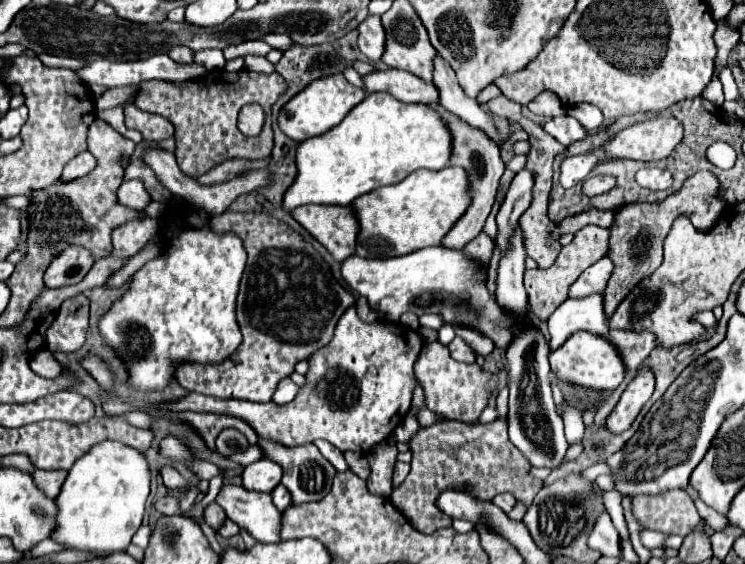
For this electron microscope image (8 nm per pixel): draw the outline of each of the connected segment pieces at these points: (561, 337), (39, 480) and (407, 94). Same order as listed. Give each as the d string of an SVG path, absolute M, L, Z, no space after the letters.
M592 293L582 299L566 299L550 315L548 331L552 337L552 349L558 349L576 331L606 335L608 319L604 313L604 293Z
M38 469L38 471L32 473L36 485L38 485L48 497L58 497L60 487L62 487L62 483L66 481L66 475L68 475L68 471L64 471L64 469L58 469L58 471L40 471L40 469Z
M400 69L376 71L362 77L366 93L386 91L402 103L438 103L438 89L434 83L426 83L416 75Z

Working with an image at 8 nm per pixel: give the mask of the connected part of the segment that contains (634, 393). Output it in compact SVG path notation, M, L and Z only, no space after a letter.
M642 367L636 373L636 377L628 383L626 391L622 393L618 405L614 407L612 415L606 419L606 425L612 433L622 433L634 423L640 409L650 399L652 391L654 391L654 383L656 383L656 379L654 379L654 371L650 367Z

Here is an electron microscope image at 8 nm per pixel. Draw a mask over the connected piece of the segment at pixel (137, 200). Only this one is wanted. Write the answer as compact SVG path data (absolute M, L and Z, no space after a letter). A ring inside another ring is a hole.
M124 181L118 189L118 203L132 209L144 209L150 203L150 195L140 181Z

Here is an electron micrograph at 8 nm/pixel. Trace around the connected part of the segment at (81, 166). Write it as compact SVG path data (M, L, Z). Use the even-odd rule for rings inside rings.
M80 153L78 157L74 157L66 167L64 173L60 177L60 181L76 181L84 175L88 175L92 169L96 167L96 159L92 157L92 153Z

